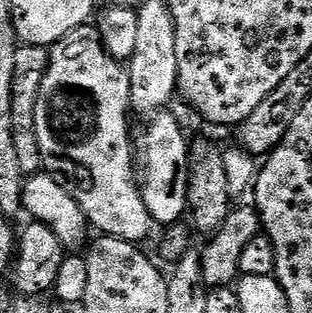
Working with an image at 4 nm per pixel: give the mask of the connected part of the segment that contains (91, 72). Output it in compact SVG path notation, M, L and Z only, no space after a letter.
M90 23L76 27L76 31L68 31L64 39L49 46L49 51L50 62L42 74L34 112L34 126L42 152L47 158L63 157L74 164L66 169L70 178L64 181L65 189L74 197L89 224L95 230L98 228L99 234L142 243L152 230L152 222L136 180L136 149L132 144L132 125L130 129L130 121L126 118L132 113L130 74L123 62L108 55L97 28Z

